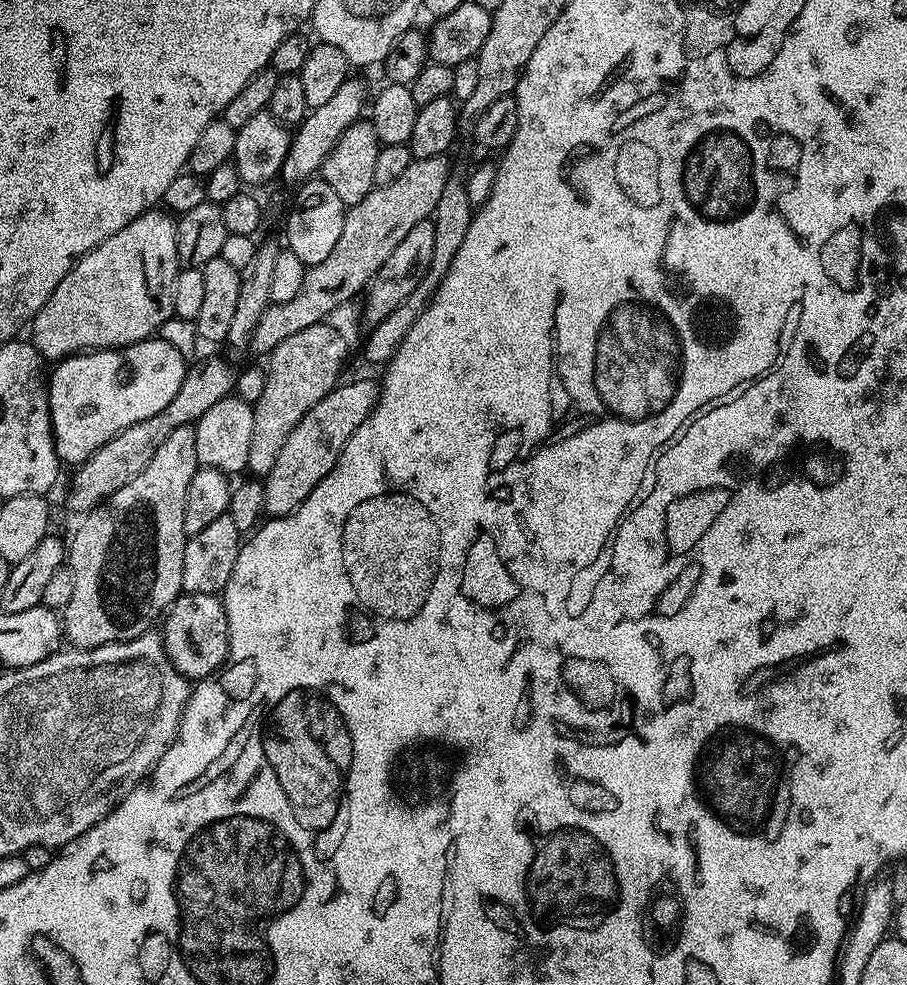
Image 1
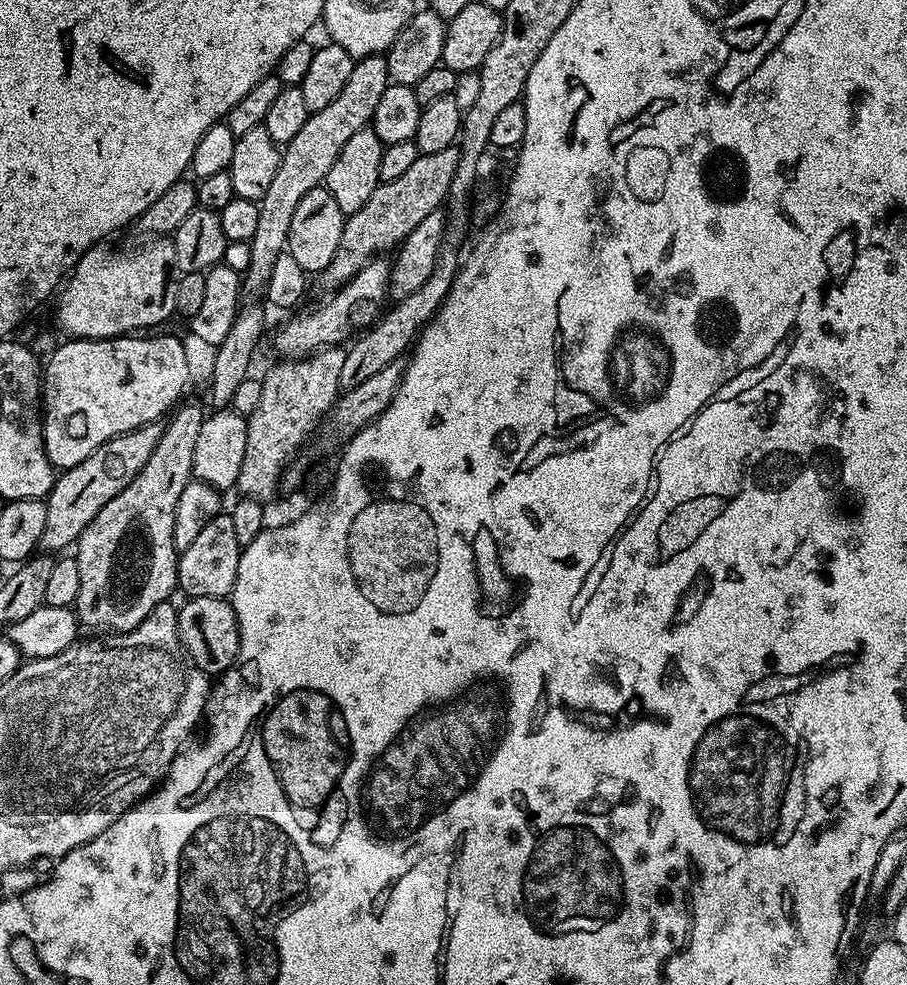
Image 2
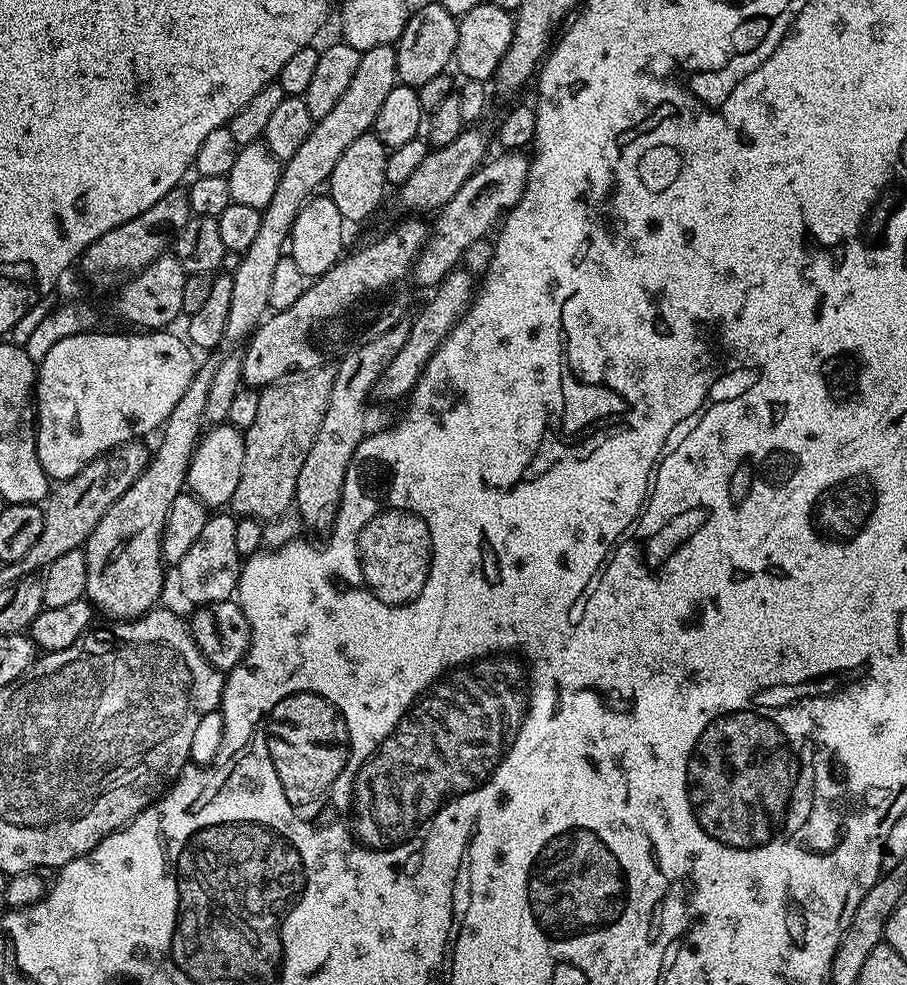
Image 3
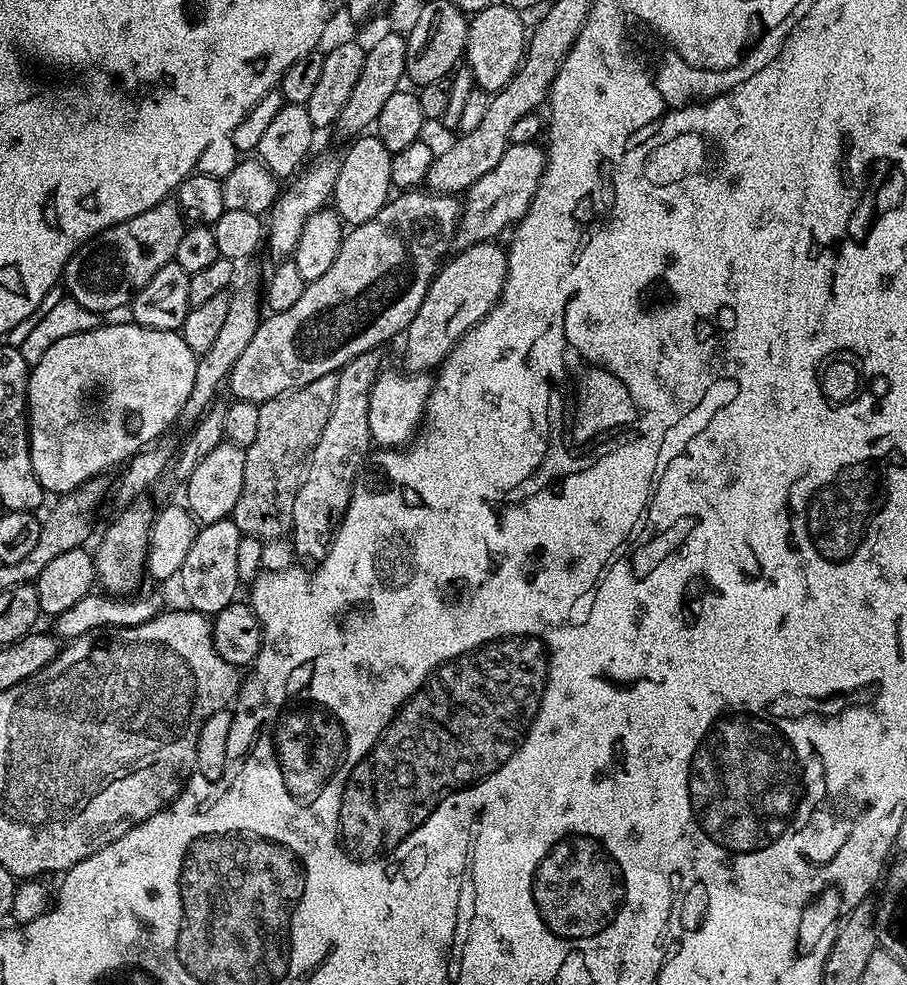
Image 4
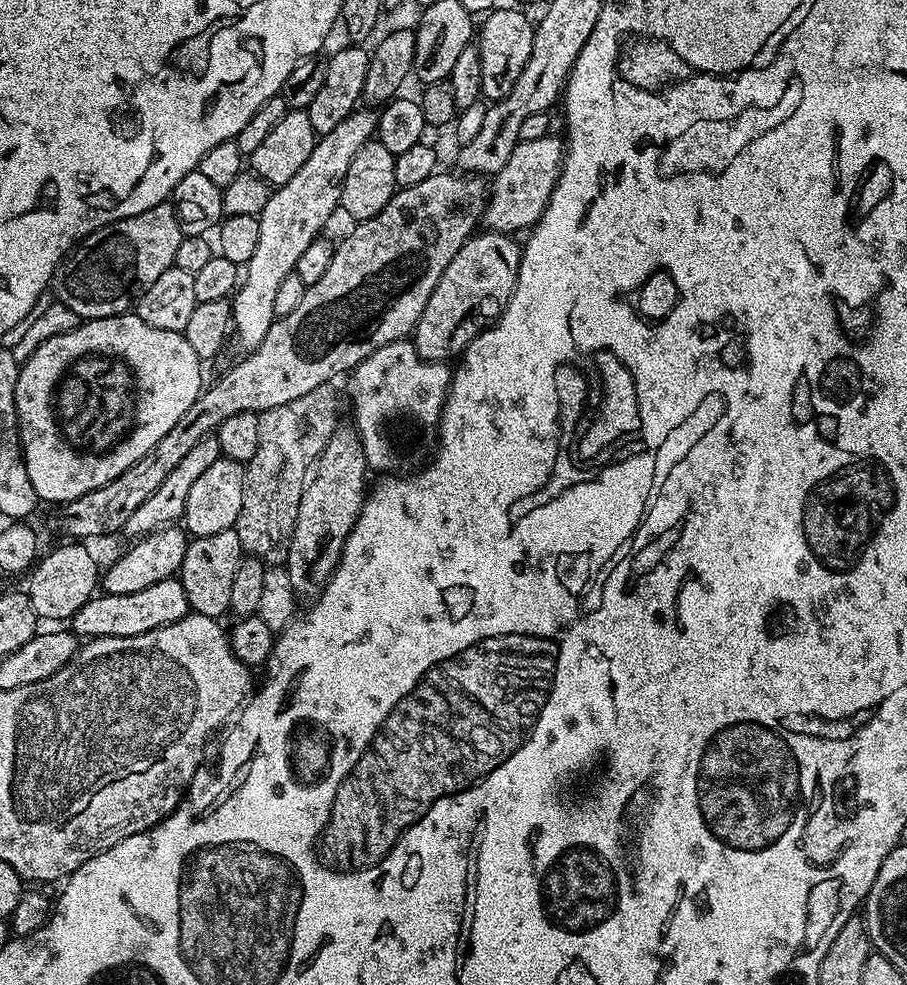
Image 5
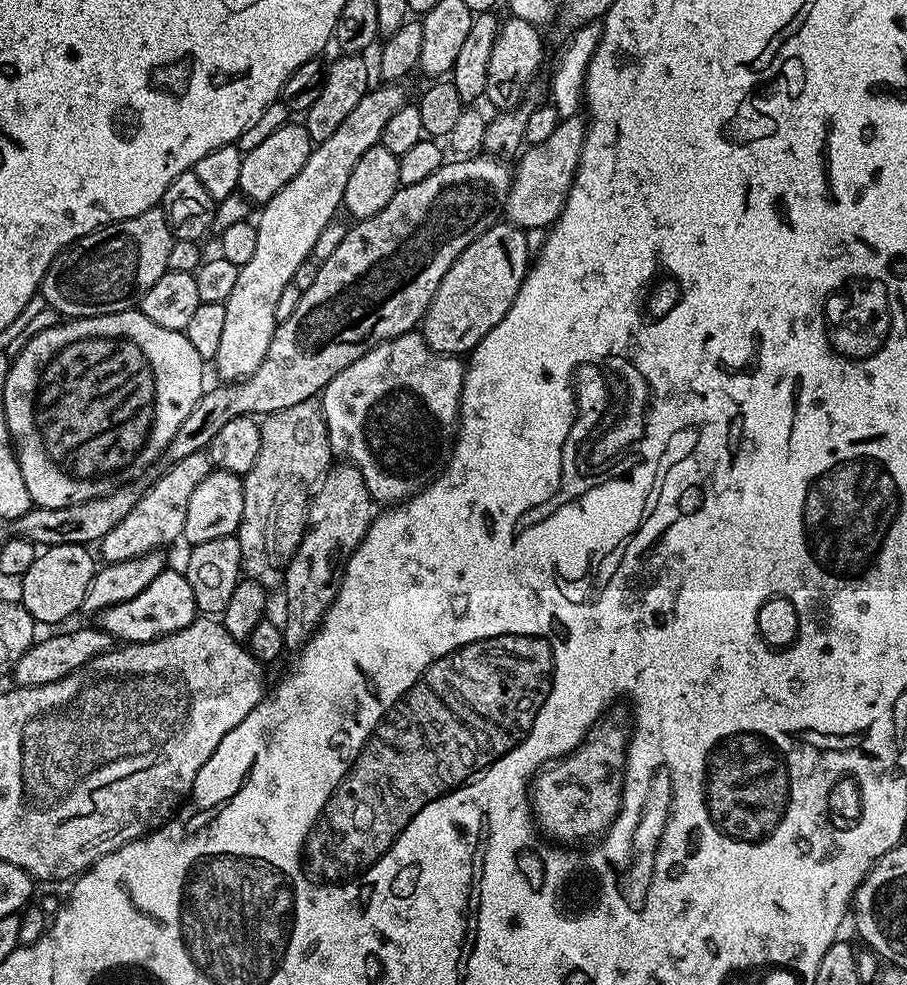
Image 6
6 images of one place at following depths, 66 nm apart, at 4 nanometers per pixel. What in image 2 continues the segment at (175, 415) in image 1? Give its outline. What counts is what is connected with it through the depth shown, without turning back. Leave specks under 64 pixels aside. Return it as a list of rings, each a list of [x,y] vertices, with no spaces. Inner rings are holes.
[[[163,423],[143,424],[126,434],[110,438],[98,446],[90,458],[82,458],[78,466],[63,469],[55,477],[46,497],[46,530],[42,530],[40,548],[48,554],[60,554],[71,549],[82,530],[90,526],[94,514],[98,514],[98,510],[102,510],[110,498],[122,494],[142,466],[150,462],[150,454],[154,454],[154,446],[158,446],[163,433]]]

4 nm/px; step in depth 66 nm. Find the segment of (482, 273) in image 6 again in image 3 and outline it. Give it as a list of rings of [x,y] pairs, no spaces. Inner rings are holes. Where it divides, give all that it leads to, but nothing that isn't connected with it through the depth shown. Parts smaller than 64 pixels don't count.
[[[460,271],[449,272],[448,277],[441,284],[436,285],[434,294],[432,294],[436,296],[430,297],[428,305],[421,310],[416,320],[411,321],[412,329],[408,335],[406,346],[402,346],[402,351],[394,357],[394,362],[390,362],[390,366],[386,366],[382,378],[378,378],[374,389],[377,397],[380,395],[384,400],[398,400],[402,396],[407,397],[411,393],[412,387],[418,382],[426,362],[430,362],[436,347],[448,337],[449,330],[464,315],[466,305],[474,292],[474,280],[472,284],[471,274]]]

